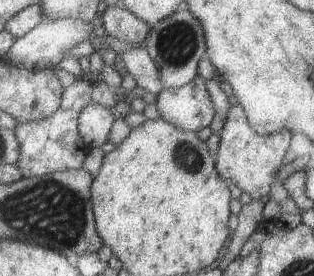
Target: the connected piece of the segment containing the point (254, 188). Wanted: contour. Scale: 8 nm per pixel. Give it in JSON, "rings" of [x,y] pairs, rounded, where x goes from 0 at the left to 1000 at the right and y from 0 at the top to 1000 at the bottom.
{"rings":[[[758,370],[742,380],[726,406],[726,431],[713,449],[710,471],[701,478],[701,514],[691,543],[691,616],[732,663],[748,667],[768,688],[790,696],[806,721],[834,721],[850,714],[866,696],[866,667],[882,652],[876,630],[882,616],[895,616],[904,601],[908,562],[917,554],[920,533],[930,525],[933,478],[920,467],[869,482],[866,489],[834,489],[806,471],[790,431],[780,388]]]}

